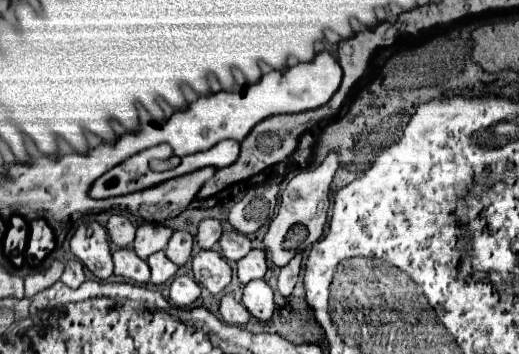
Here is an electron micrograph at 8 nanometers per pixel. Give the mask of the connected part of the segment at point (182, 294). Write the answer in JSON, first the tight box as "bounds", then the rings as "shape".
{"bounds":[170,276,200,306],"shape":[[[174,276],[170,284],[170,300],[174,306],[190,306],[200,296],[200,286],[190,276]]]}

